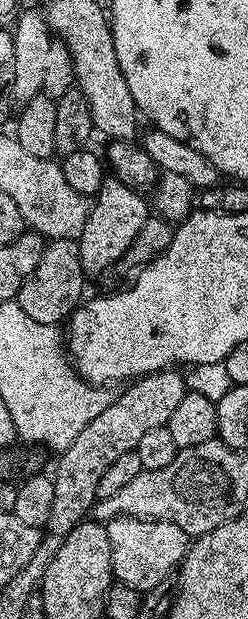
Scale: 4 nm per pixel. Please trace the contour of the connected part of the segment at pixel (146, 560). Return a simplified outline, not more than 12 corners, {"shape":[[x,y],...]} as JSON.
{"shape":[[107,520],[115,582],[141,593],[183,564],[189,535],[170,521]]}

